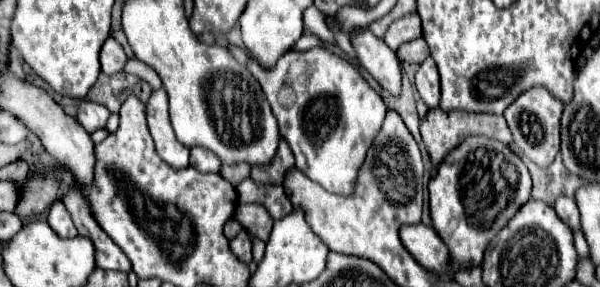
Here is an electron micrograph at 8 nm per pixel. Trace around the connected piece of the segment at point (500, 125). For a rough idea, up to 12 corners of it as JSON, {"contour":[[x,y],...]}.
{"contour":[[428,111],[420,123],[434,163],[470,135],[512,143],[502,115]]}

